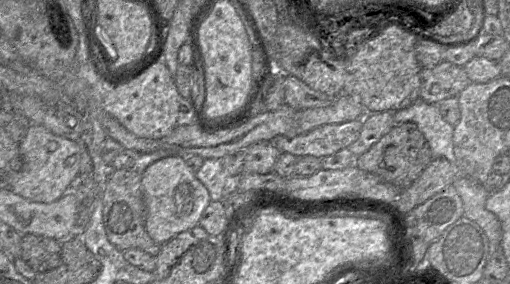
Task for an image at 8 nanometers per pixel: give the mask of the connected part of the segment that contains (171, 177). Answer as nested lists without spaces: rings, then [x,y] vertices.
[[[172,154],[149,165],[141,174],[141,186],[145,202],[145,229],[157,244],[164,244],[181,232],[199,225],[202,213],[211,202],[207,188],[199,181],[195,172],[181,155]]]

